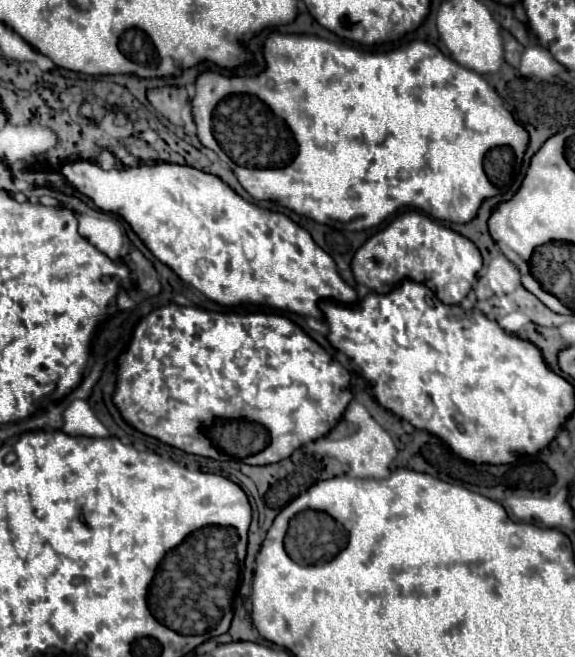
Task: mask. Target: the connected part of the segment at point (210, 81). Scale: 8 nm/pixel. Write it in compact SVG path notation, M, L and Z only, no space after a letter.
M272 32L264 40L264 64L266 64L264 70L256 76L226 76L212 70L204 70L198 74L196 84L194 84L196 94L190 100L192 116L198 128L198 138L206 148L214 150L222 162L228 164L228 168L236 174L238 182L254 200L280 202L282 206L294 210L296 214L312 218L320 224L338 224L338 222L350 224L352 222L352 230L366 230L366 228L378 226L388 216L396 214L402 206L414 206L414 210L420 210L436 220L464 224L476 216L476 210L484 198L500 193L496 186L502 186L506 180L514 178L514 174L518 172L518 161L521 163L524 157L526 132L522 130L522 126L514 122L512 114L500 104L500 98L494 92L494 88L490 88L488 82L480 74L474 74L474 70L458 66L458 62L444 56L434 44L414 40L406 48L372 52L368 48L354 50L354 47L330 42L318 36L296 36L296 34Z

